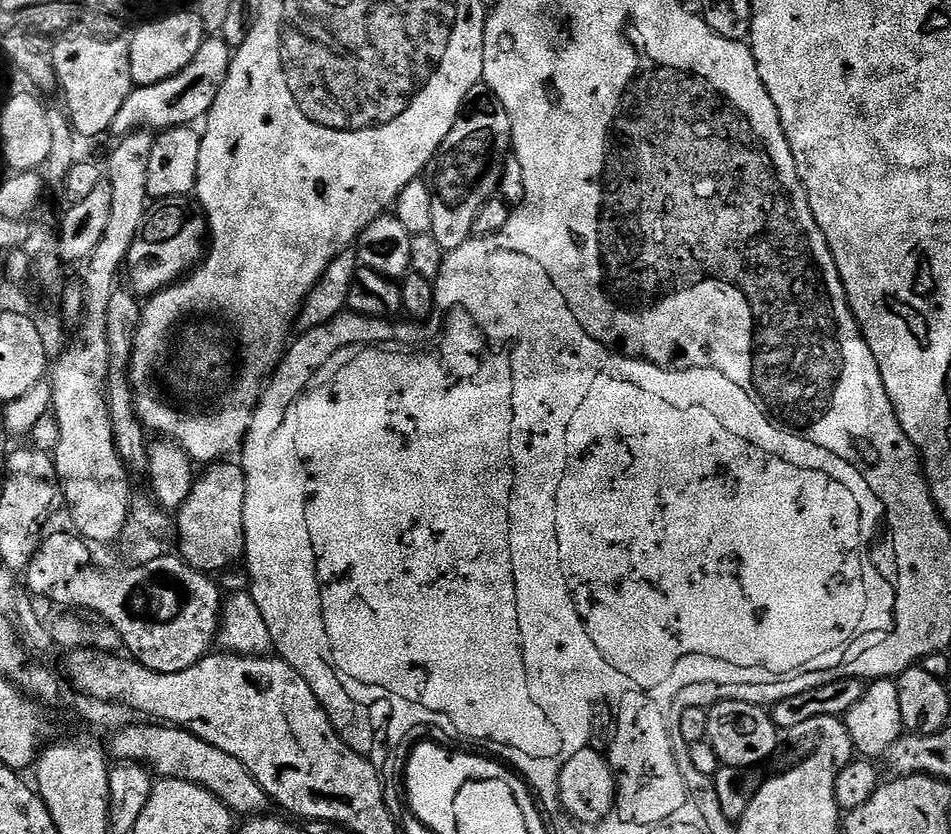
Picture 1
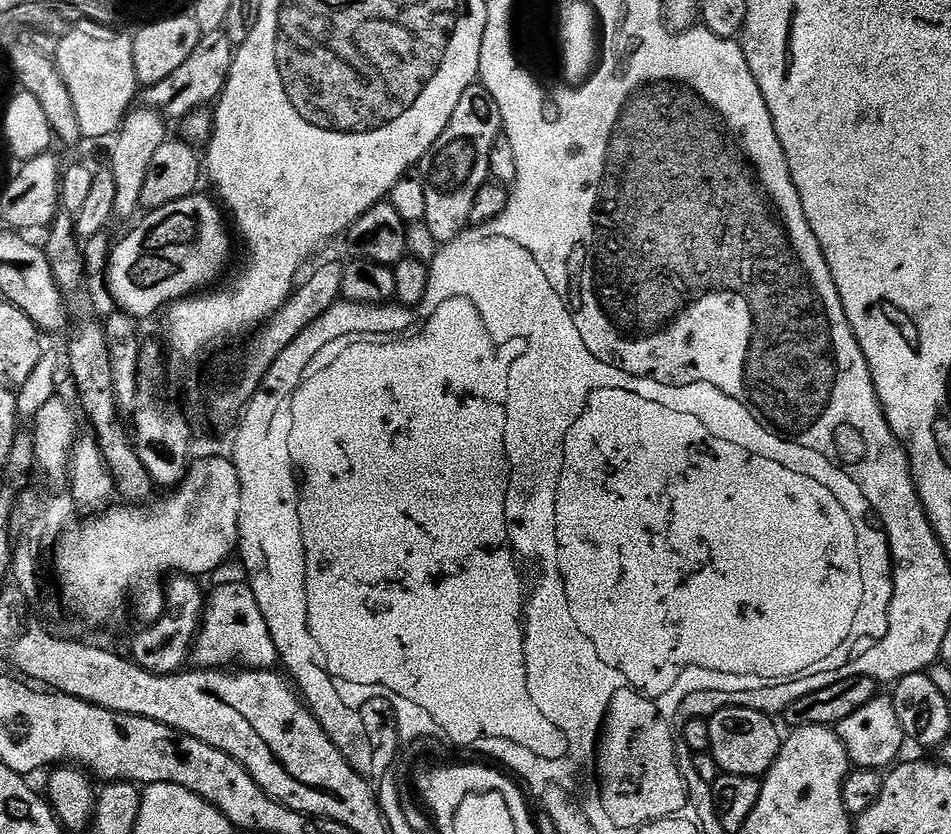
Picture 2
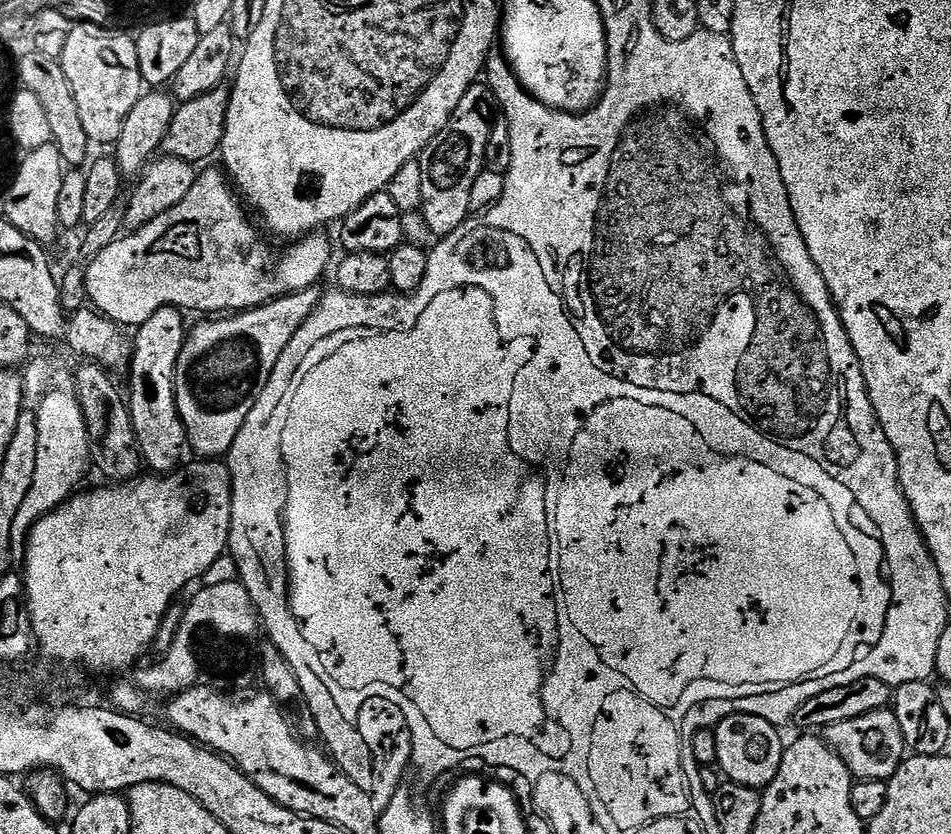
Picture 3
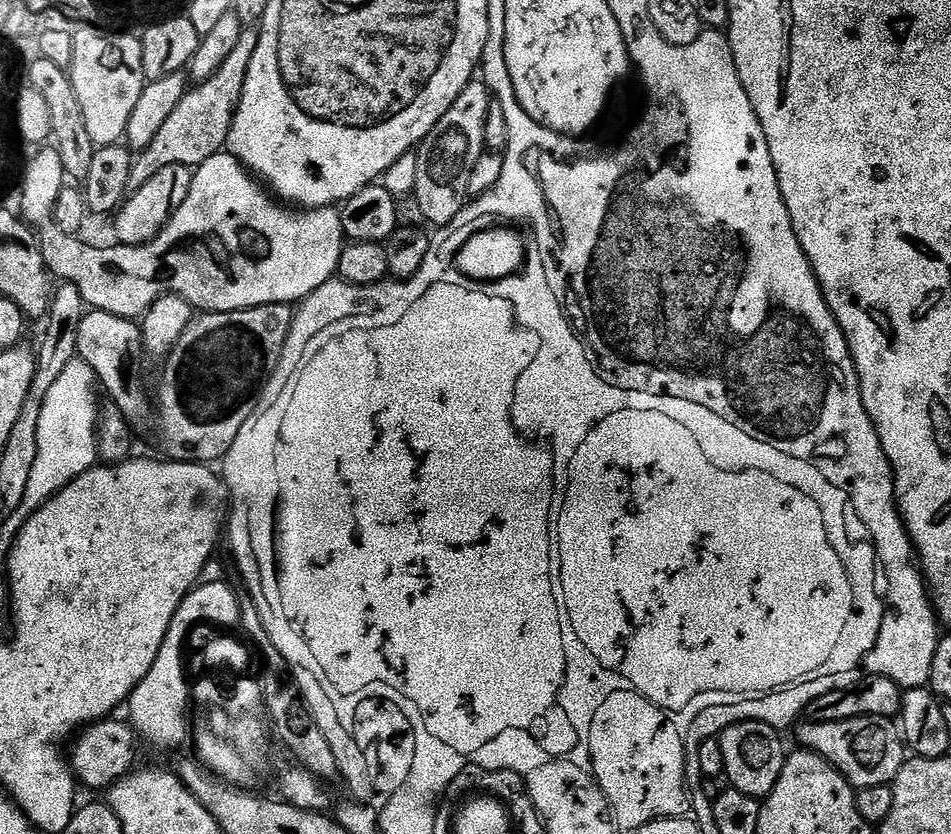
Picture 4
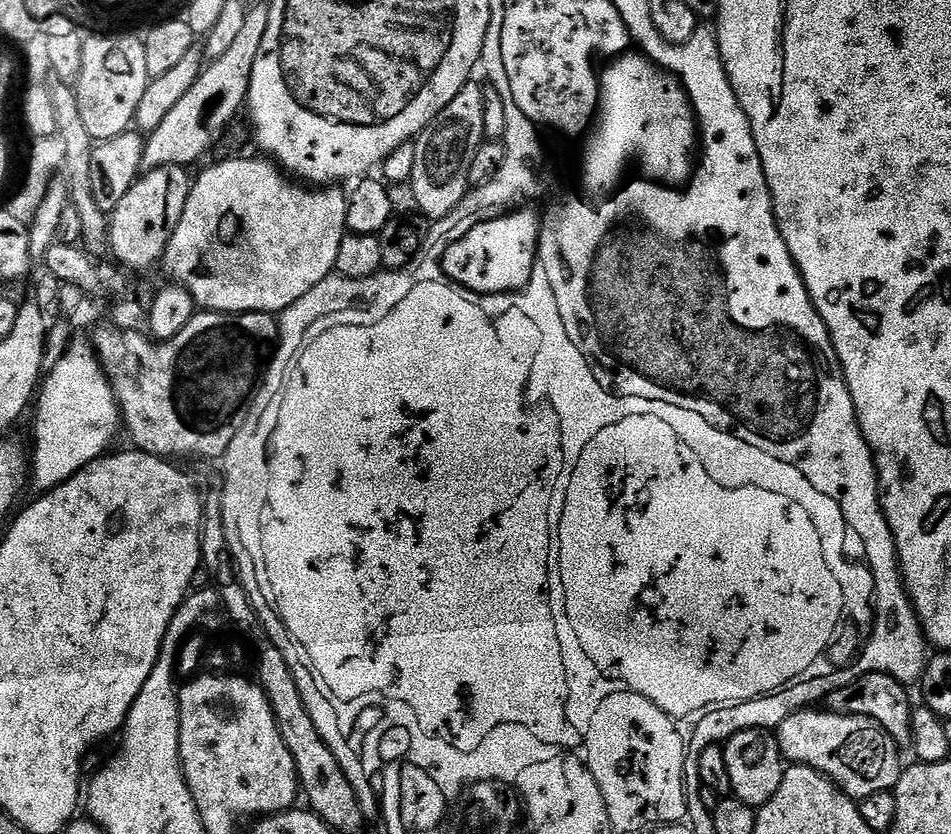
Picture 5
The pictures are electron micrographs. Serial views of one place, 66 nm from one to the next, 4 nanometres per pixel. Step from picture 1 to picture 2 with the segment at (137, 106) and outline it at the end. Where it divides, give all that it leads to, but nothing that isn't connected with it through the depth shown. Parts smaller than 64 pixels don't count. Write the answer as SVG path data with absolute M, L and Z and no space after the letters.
M224 31L205 32L200 37L198 46L194 46L194 54L170 74L170 78L162 78L162 82L145 87L142 92L143 103L155 108L161 116L172 122L179 122L194 110L208 108L220 99L222 90L230 78L232 63L236 57L236 48Z

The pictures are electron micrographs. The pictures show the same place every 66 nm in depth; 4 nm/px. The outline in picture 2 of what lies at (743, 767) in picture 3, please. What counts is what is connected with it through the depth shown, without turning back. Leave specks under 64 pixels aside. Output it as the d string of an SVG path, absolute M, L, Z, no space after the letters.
M719 708L707 718L710 730L710 753L721 773L730 776L763 777L776 760L782 732L772 725L771 715L753 708Z

